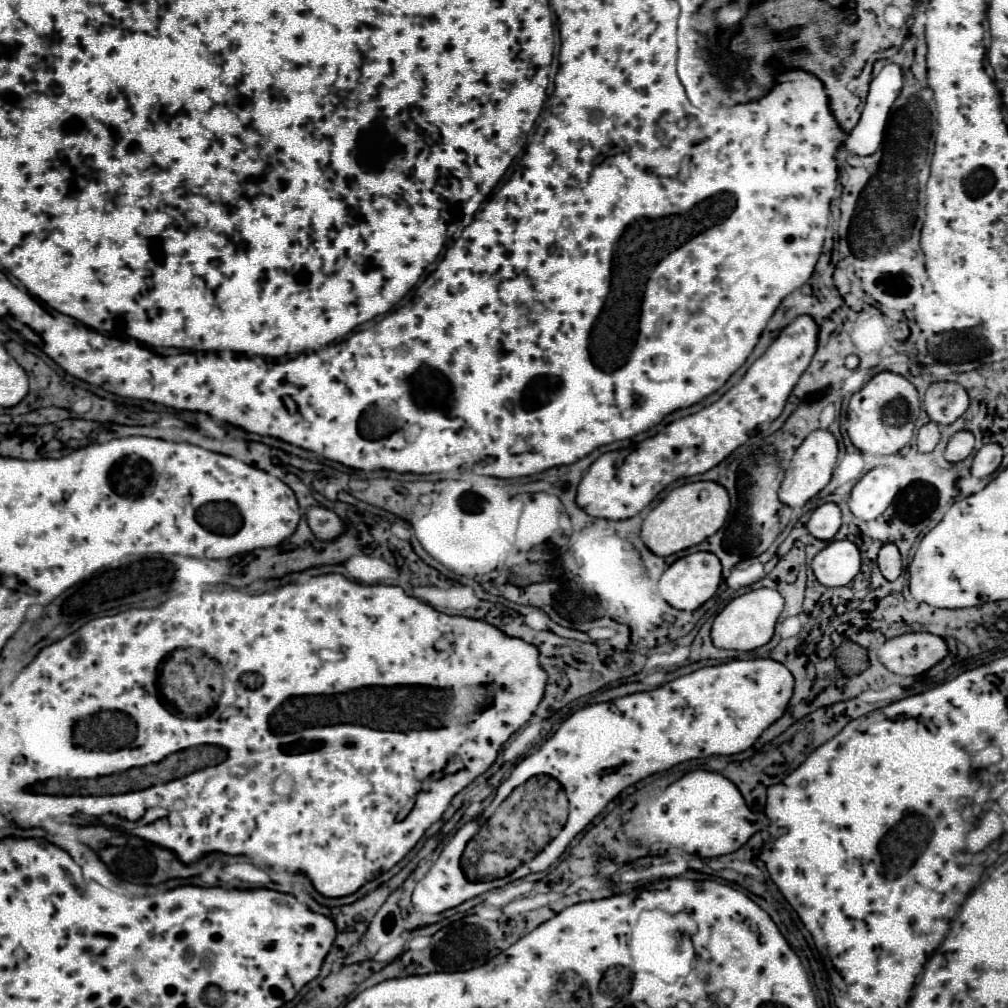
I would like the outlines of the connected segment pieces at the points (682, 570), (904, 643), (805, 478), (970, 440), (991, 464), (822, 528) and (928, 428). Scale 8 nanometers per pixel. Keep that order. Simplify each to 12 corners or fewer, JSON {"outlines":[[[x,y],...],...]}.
{"outlines":[[[697,551],[663,573],[671,607],[695,611],[715,595],[721,563]],[[931,633],[885,641],[877,659],[895,675],[921,675],[947,655]],[[825,429],[799,445],[779,487],[803,507],[831,481],[837,441]],[[959,431],[949,439],[945,459],[963,461],[973,451],[975,437]],[[997,443],[983,445],[971,465],[977,479],[997,471],[1003,449]],[[835,503],[817,507],[807,523],[809,533],[831,541],[841,527]],[[927,423],[917,433],[919,453],[929,453],[939,443],[939,427]]]}

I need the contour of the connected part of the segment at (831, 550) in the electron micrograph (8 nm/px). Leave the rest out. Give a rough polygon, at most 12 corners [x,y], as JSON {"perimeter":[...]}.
{"perimeter":[[831,541],[813,559],[821,585],[847,585],[861,569],[851,541]]}

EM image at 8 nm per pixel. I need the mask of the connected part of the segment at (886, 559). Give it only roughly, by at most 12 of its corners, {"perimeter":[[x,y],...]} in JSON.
{"perimeter":[[885,543],[879,569],[887,581],[903,573],[899,549]]}

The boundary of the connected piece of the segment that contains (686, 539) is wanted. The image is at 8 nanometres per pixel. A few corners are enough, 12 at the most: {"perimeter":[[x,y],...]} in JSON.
{"perimeter":[[687,483],[649,511],[641,539],[655,555],[699,545],[725,523],[729,495]]}

